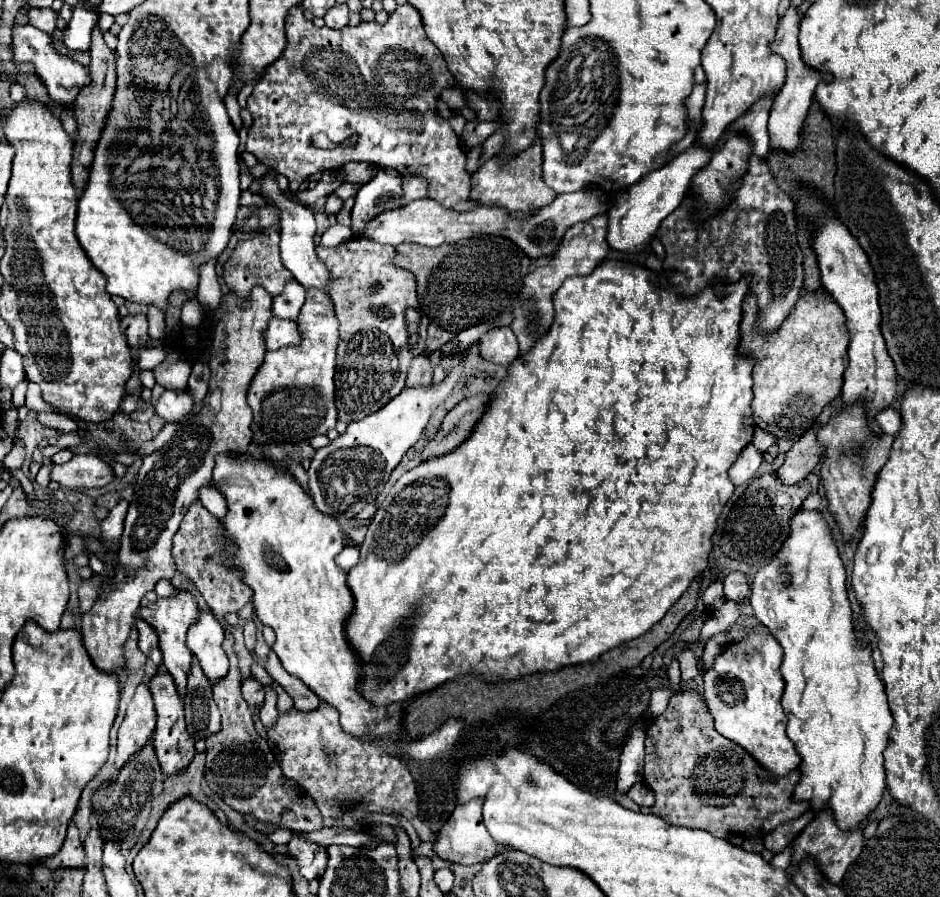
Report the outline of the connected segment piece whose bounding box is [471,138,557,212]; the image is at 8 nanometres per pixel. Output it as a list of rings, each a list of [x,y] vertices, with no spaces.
[[[539,138],[533,142],[531,148],[513,156],[505,166],[501,166],[499,160],[493,156],[471,176],[471,200],[477,206],[501,206],[505,210],[517,210],[517,212],[531,212],[551,204],[557,194],[543,182],[541,162],[543,156],[541,156]]]

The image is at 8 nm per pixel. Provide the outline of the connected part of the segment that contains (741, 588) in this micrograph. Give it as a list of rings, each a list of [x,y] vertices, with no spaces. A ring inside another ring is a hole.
[[[731,572],[725,580],[725,598],[727,600],[745,600],[747,598],[747,592],[749,592],[749,584],[747,584],[747,578],[741,574],[741,572]]]

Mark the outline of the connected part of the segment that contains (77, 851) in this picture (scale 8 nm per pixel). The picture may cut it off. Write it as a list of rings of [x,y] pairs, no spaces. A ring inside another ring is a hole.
[[[73,822],[69,824],[69,832],[67,832],[67,838],[65,838],[59,854],[53,856],[53,858],[47,858],[43,864],[51,870],[57,870],[57,868],[85,868],[85,852],[83,852],[79,832],[77,832]]]

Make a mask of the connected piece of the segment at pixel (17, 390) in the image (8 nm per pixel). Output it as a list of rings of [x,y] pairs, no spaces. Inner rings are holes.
[[[23,380],[13,388],[13,408],[21,408],[25,404],[25,392],[27,392],[27,380]]]

